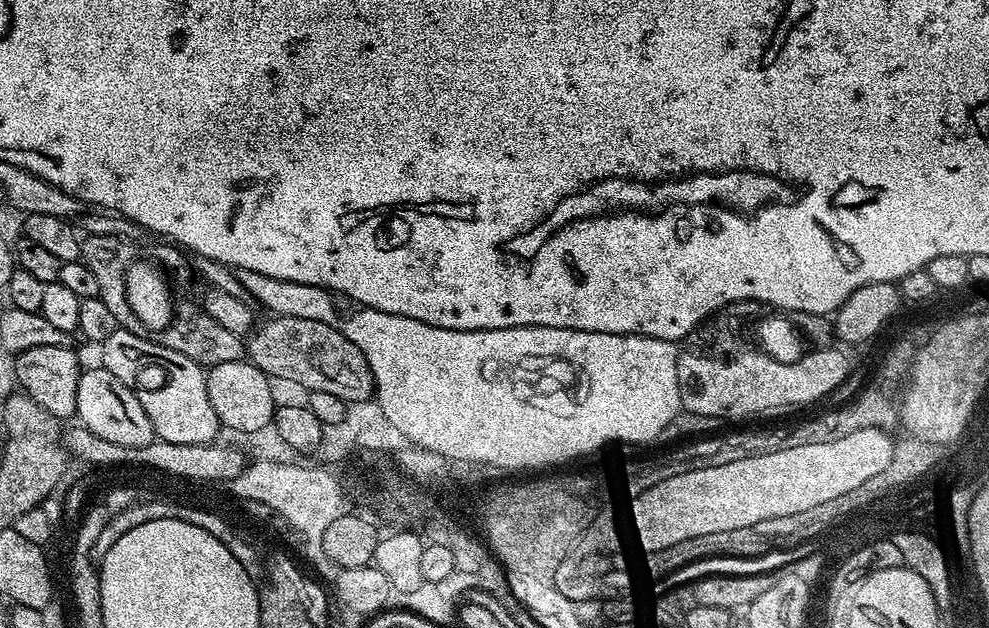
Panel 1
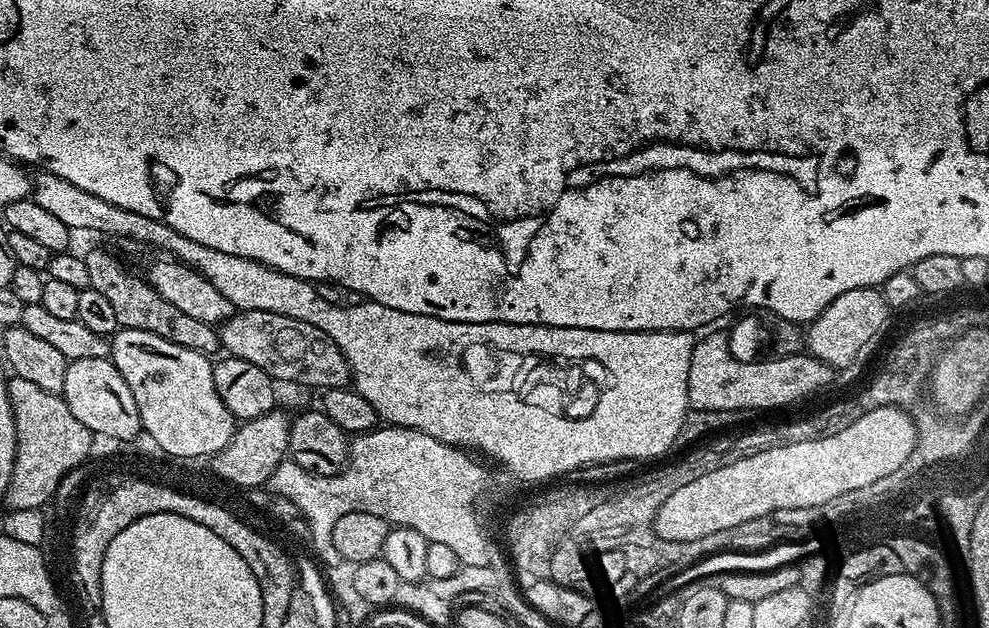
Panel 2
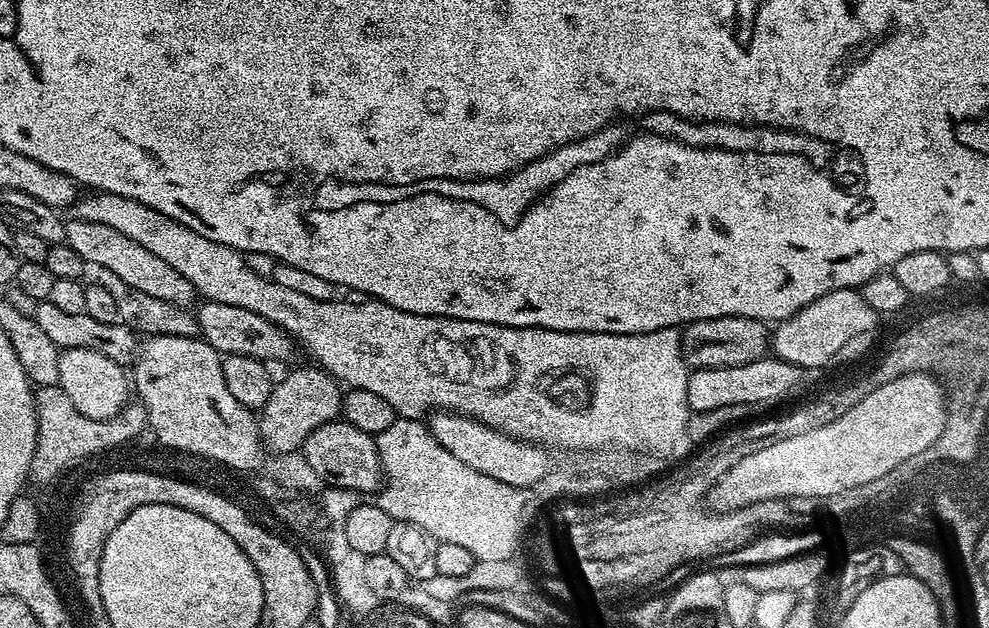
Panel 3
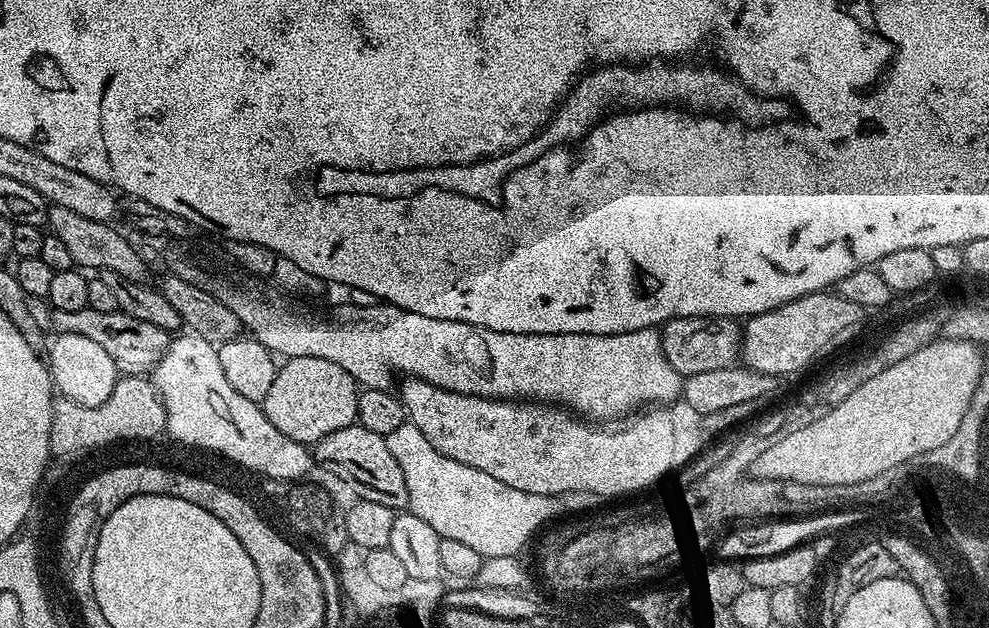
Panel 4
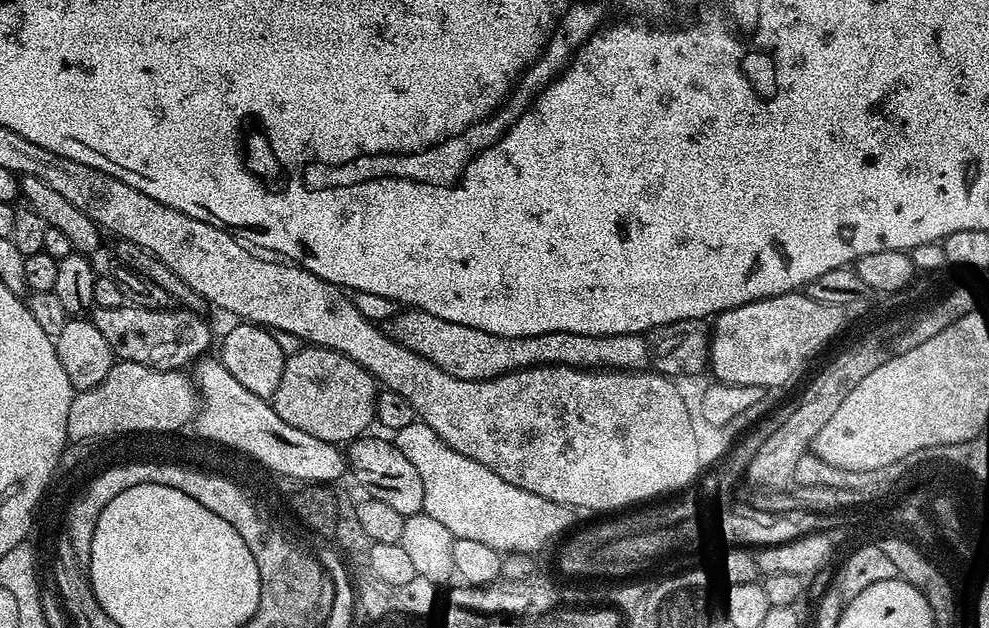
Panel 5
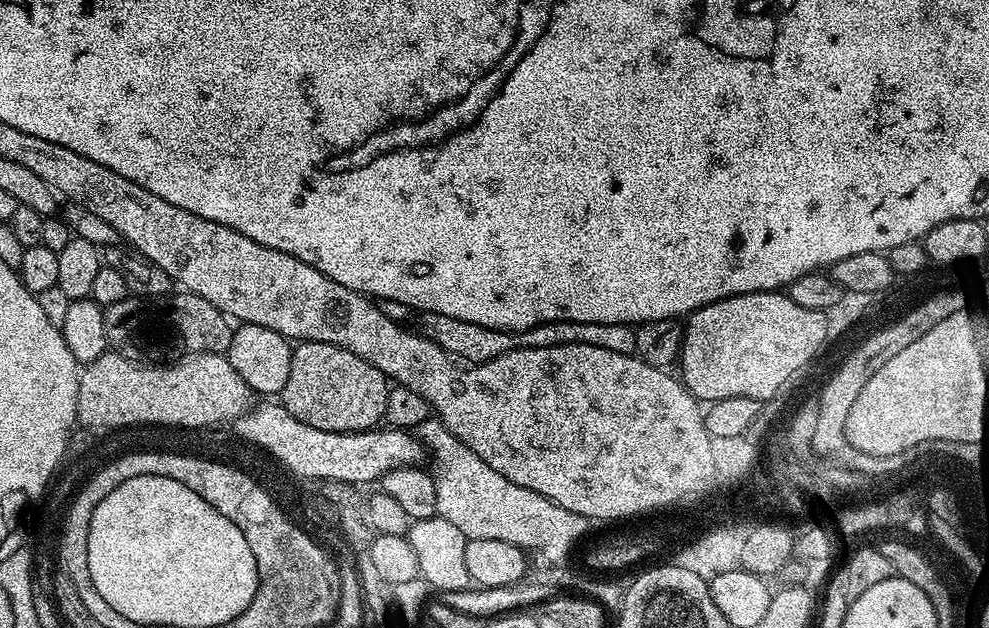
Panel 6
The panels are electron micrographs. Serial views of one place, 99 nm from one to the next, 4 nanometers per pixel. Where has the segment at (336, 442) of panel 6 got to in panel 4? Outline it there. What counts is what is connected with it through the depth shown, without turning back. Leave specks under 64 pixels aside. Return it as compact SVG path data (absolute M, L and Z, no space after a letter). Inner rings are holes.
M180 334L169 343L162 362L158 362L154 373L154 383L158 394L164 393L168 403L169 419L172 432L182 440L192 441L192 444L203 444L212 448L220 448L236 460L252 468L263 469L272 476L296 476L308 467L308 458L300 451L300 444L294 438L286 438L270 418L266 418L260 404L250 402L250 398L242 398L238 390L230 386L226 373L218 362L217 345L206 342L205 339L193 334Z

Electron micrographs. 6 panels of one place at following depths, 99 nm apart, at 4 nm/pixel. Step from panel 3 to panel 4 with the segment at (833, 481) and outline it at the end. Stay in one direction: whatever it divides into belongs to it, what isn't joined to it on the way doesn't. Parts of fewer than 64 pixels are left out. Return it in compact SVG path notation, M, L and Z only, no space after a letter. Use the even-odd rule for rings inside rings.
M928 344L922 346L922 350L910 354L910 358L902 358L902 362L894 362L894 366L882 370L882 374L874 374L874 378L862 382L862 386L858 386L858 390L854 390L850 398L838 402L838 406L818 418L818 422L810 422L810 426L802 426L802 430L785 432L773 439L762 448L758 458L752 463L751 475L775 482L789 480L814 486L846 486L862 482L866 478L874 478L887 472L890 466L895 466L898 462L905 462L923 451L942 446L949 438L953 438L959 424L968 416L972 400L968 396L968 388L946 388L948 384L942 382L946 374L946 368L930 364Z

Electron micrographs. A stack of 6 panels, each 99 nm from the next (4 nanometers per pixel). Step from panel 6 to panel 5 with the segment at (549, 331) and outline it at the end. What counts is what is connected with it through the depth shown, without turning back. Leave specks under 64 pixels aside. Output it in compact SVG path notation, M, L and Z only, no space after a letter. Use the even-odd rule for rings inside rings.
M418 308L400 310L392 320L390 335L402 346L414 350L414 354L422 354L422 358L446 370L446 374L454 374L463 380L493 380L504 372L530 368L533 364L568 364L572 368L597 370L640 370L649 363L648 345L643 335L587 336L551 332L511 340L498 334L486 334L486 330L474 330L474 326L446 322Z

